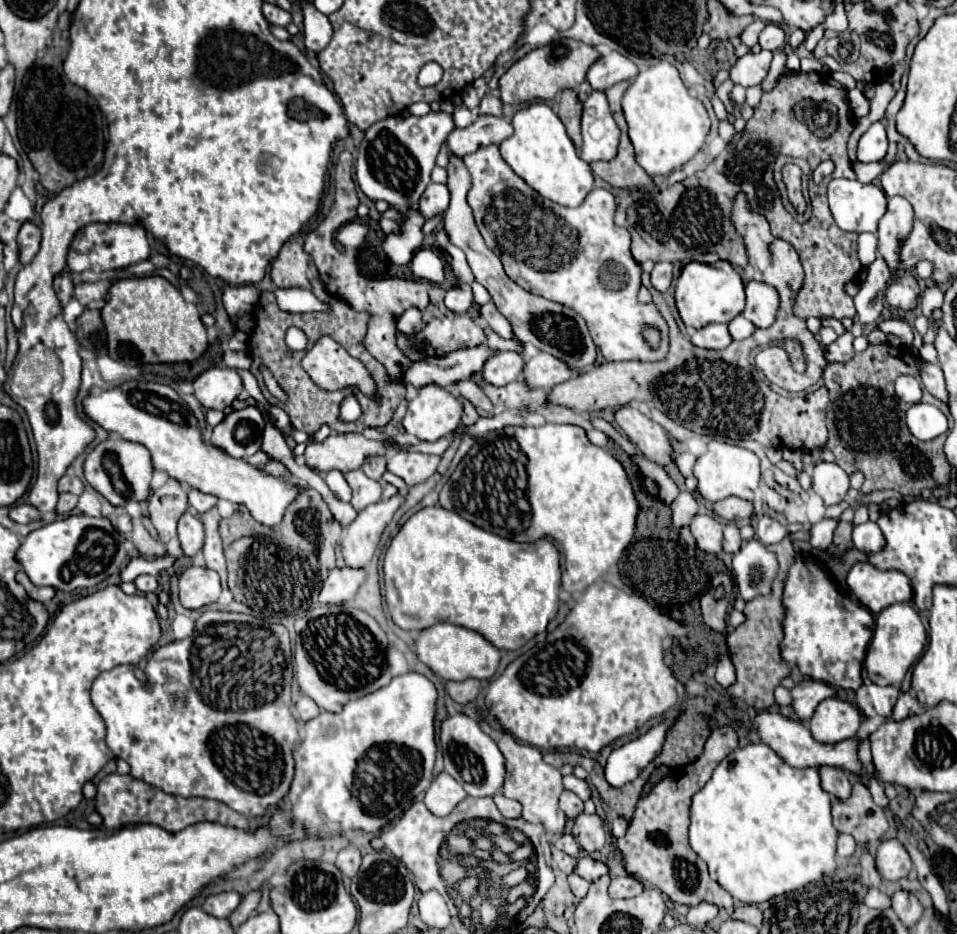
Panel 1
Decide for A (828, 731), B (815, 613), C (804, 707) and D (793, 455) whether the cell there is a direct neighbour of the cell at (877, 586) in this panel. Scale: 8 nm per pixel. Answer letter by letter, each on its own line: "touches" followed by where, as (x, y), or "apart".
A: apart
B: touches (862, 605)
C: apart
D: apart

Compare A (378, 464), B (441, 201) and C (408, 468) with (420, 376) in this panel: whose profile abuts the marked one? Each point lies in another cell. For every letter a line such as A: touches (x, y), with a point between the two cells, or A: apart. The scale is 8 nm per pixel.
A: apart
B: apart
C: apart

